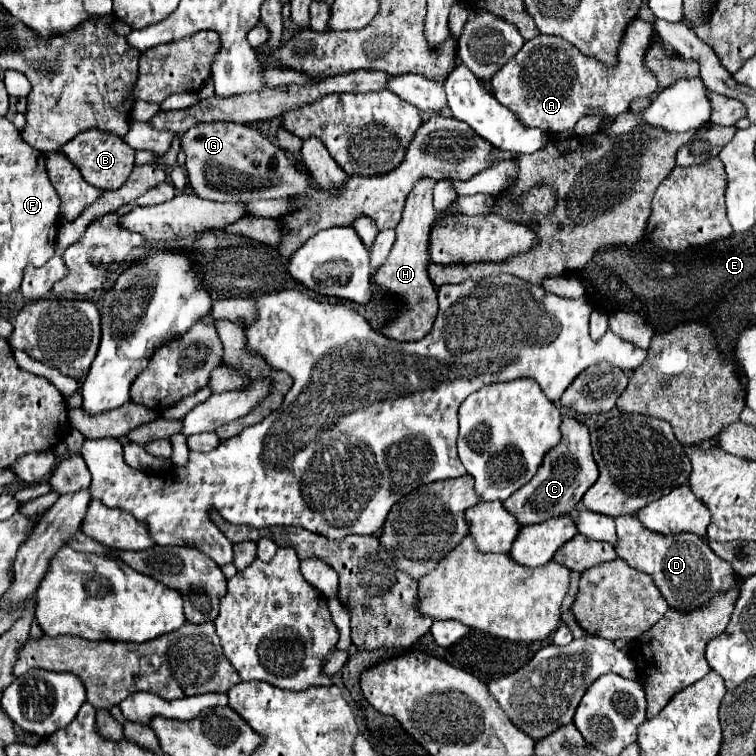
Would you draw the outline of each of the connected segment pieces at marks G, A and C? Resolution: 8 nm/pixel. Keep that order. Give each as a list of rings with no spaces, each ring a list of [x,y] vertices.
[[[197,122],[181,136],[181,148],[187,156],[187,176],[197,196],[215,202],[251,202],[251,200],[273,200],[273,198],[295,198],[311,186],[311,176],[297,168],[267,136],[253,126],[237,126],[233,122]]]
[[[633,20],[619,46],[619,64],[607,70],[601,62],[583,56],[575,46],[559,36],[537,36],[523,44],[493,78],[493,96],[505,104],[527,128],[539,128],[547,134],[573,130],[575,122],[591,112],[603,110],[607,116],[617,116],[629,110],[633,98],[651,96],[657,90],[657,78],[645,70],[643,56],[649,48],[653,26],[643,20]]]
[[[563,418],[561,422],[561,442],[545,454],[537,474],[517,490],[517,494],[511,494],[503,504],[505,508],[515,514],[517,522],[521,526],[525,524],[537,524],[547,518],[553,518],[557,514],[567,514],[577,508],[583,494],[597,482],[599,468],[593,460],[593,450],[589,442],[589,428],[575,420],[575,418]]]

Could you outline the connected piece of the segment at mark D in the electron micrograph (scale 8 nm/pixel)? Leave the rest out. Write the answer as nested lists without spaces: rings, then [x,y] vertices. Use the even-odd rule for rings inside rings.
[[[627,514],[621,518],[615,518],[617,524],[617,556],[625,558],[629,566],[653,576],[657,582],[661,594],[669,602],[671,608],[677,610],[693,610],[709,602],[709,598],[717,590],[727,590],[735,584],[737,576],[729,562],[719,558],[707,544],[707,540],[697,538],[695,534],[653,534],[651,530],[645,530],[641,522],[637,522],[635,514]]]

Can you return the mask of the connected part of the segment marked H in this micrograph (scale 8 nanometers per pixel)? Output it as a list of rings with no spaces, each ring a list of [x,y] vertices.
[[[421,180],[413,192],[407,198],[405,204],[405,212],[403,212],[403,220],[397,224],[397,240],[391,248],[391,254],[387,258],[387,262],[375,272],[373,280],[379,286],[385,286],[387,290],[391,290],[395,296],[399,296],[405,302],[405,312],[401,312],[401,316],[397,320],[393,320],[391,324],[387,324],[381,332],[393,340],[401,340],[401,342],[413,342],[413,340],[421,340],[425,334],[429,334],[433,320],[437,316],[437,286],[429,280],[427,268],[429,268],[429,234],[431,234],[431,226],[435,222],[435,212],[433,212],[433,188],[436,181]]]

